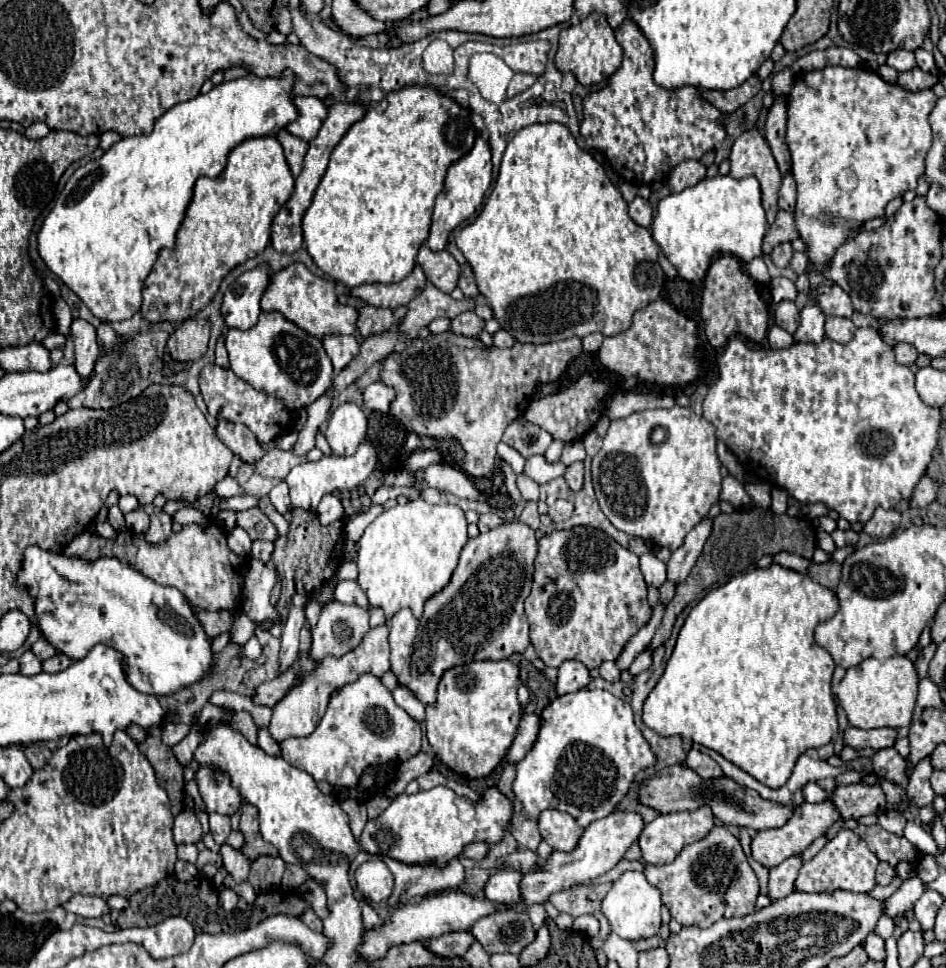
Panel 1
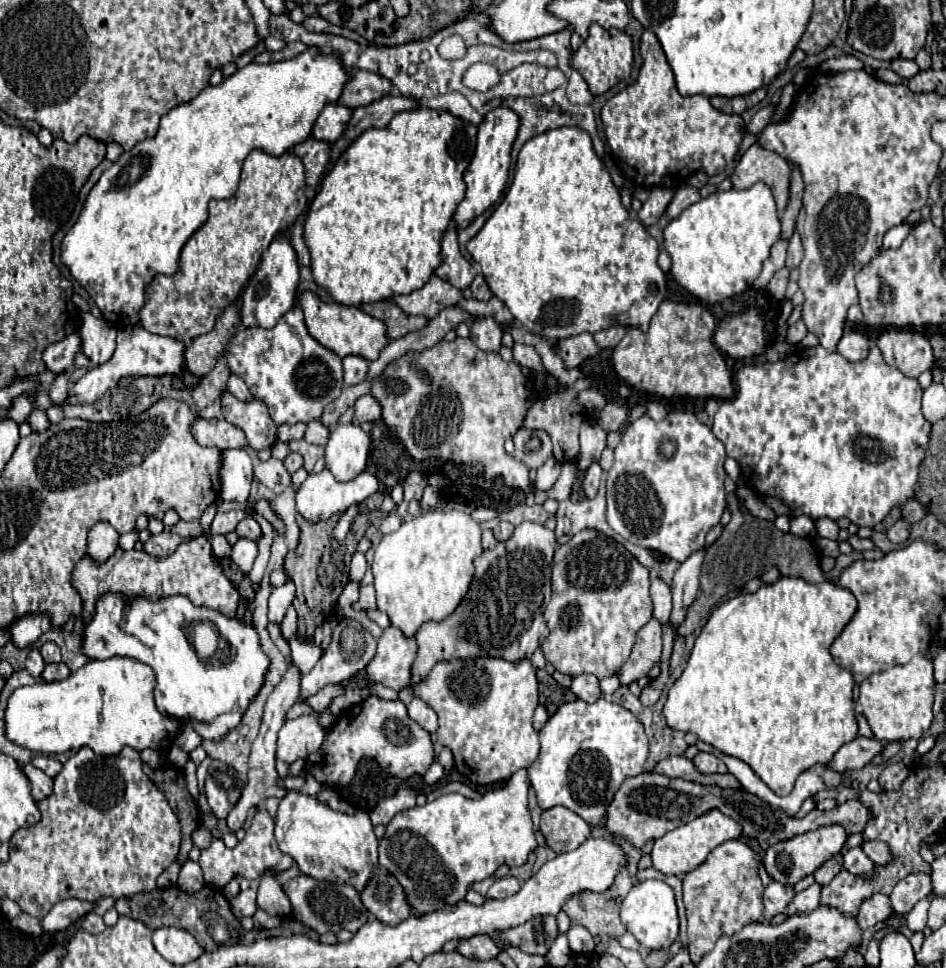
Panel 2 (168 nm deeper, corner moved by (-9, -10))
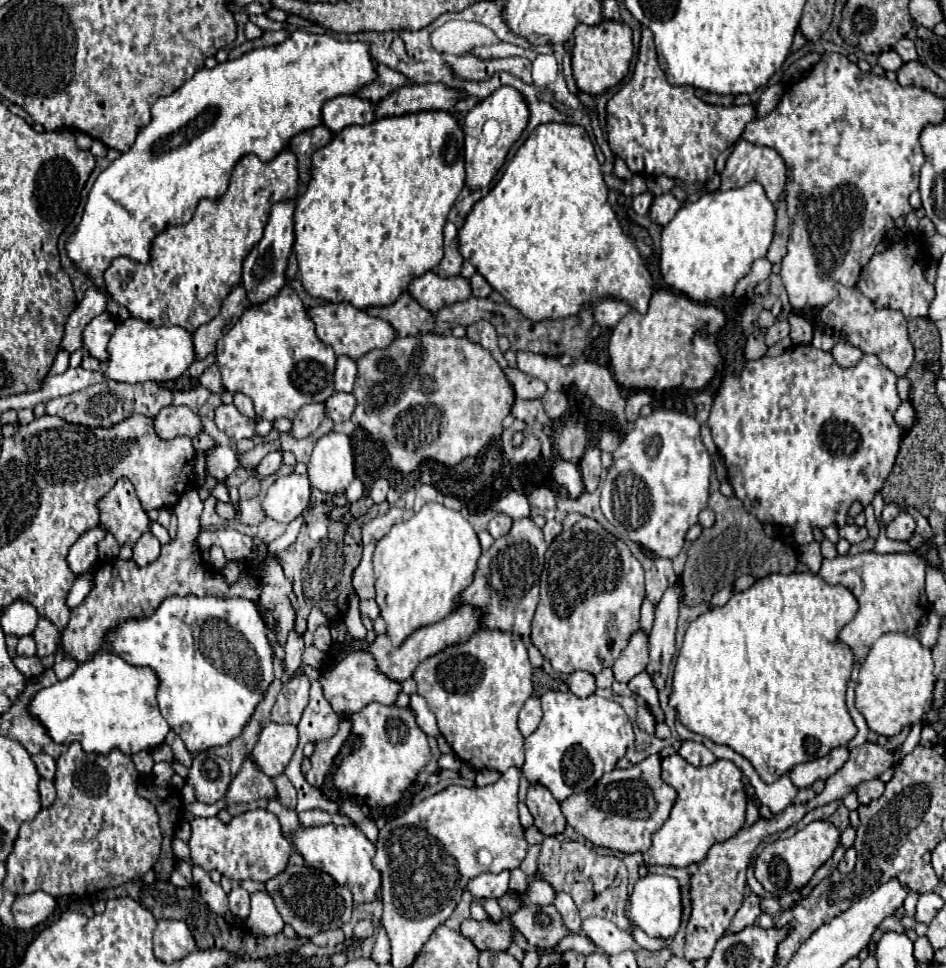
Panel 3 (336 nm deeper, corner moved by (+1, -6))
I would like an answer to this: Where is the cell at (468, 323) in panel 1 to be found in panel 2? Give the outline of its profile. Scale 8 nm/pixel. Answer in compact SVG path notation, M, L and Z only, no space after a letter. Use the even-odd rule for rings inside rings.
M492 317L478 319L470 325L470 339L482 349L482 351L500 351L502 347L502 329L496 325Z

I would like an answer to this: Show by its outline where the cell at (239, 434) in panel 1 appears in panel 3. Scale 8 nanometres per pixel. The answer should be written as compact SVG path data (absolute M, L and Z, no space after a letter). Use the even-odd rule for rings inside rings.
M170 405L156 415L154 427L162 439L174 439L178 435L186 435L194 439L196 435L202 433L202 419L198 413L194 413L188 407Z

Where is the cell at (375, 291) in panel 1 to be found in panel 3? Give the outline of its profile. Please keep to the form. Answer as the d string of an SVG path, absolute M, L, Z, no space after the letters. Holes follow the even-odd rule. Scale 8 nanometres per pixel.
M428 271L408 285L408 293L426 309L436 313L444 305L464 301L470 297L470 283L464 277L438 277Z

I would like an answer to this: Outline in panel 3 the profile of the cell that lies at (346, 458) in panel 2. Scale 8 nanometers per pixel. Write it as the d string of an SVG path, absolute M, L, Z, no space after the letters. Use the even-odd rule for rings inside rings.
M338 431L322 435L308 461L312 487L330 493L342 493L354 479L354 457L350 437Z

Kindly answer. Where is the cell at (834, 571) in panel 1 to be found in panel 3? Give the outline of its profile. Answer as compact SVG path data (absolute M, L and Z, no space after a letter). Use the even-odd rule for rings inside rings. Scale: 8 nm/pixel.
M720 491L710 495L708 507L716 513L716 523L710 529L704 529L702 535L690 545L688 561L682 571L682 589L684 605L696 607L708 603L714 593L732 585L742 575L766 577L770 573L794 573L798 565L798 553L792 545L784 543L778 537L768 537L762 529L762 523L744 509L740 499L724 497Z

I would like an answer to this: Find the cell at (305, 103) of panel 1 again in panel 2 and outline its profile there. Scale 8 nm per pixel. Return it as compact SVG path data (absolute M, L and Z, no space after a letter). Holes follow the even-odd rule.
M340 103L326 105L324 111L318 115L318 121L314 125L312 137L320 139L320 141L336 143L344 135L344 129L346 129L350 117L352 117L352 109L350 107L340 105Z

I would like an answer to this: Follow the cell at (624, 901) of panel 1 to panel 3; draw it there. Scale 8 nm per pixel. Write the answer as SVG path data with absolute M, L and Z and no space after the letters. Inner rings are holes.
M650 873L646 877L640 877L632 893L628 895L624 915L630 919L632 925L642 929L650 937L662 937L662 939L674 937L682 919L682 901L680 901L678 881L668 875L650 875Z

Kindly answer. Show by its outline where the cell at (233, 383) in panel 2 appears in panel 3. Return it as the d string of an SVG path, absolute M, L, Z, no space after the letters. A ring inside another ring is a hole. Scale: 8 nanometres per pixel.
M234 393L234 405L238 407L240 413L244 413L244 415L248 415L248 417L256 417L254 407L252 407L252 399L250 399L248 395L244 395L244 393Z

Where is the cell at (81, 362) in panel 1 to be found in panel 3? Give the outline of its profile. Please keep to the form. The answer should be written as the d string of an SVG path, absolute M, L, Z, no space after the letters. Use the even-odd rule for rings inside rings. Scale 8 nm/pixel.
M102 313L102 315L96 315L84 329L82 333L82 345L86 347L86 351L98 359L98 361L106 361L108 359L108 353L106 353L106 345L108 345L108 339L114 331L116 323L114 319L108 315L108 313Z

